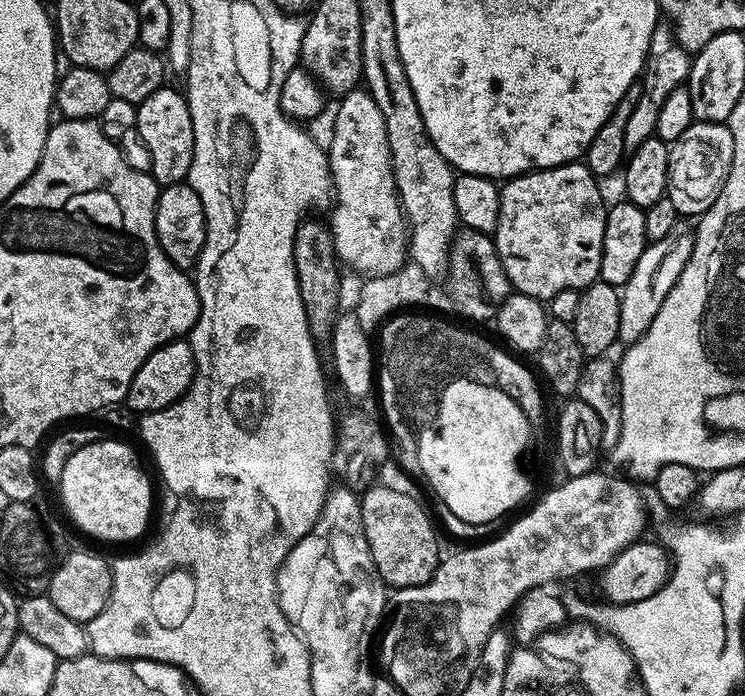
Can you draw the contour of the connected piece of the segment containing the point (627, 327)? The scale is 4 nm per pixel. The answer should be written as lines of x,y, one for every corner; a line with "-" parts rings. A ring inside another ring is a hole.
678,226
670,234
666,234
666,237
651,241
644,248
642,256
638,258
638,263
634,266
632,275
620,288
619,341
623,345
634,343
642,334
648,332
655,315
661,309
666,294
670,292
674,282
678,280
682,270
685,269
686,262
693,252
694,244
695,235
689,229
688,231
684,229
684,226

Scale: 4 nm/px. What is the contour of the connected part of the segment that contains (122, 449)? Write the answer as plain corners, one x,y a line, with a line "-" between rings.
101,438
90,446
82,446
82,450
66,462
58,488
69,518
96,540
136,540
148,528
148,519
152,516
152,484
140,469
135,450
120,440

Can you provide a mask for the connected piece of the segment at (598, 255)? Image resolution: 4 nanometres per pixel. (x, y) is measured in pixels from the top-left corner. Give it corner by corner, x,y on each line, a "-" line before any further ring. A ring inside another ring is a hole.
573,162
557,168
525,172
522,176
511,177
500,188
500,209
494,239
509,285
515,291
547,302
561,290
583,290
596,283
602,262
602,234
606,234
608,217
604,196
596,184
599,184
597,177
593,176
587,163

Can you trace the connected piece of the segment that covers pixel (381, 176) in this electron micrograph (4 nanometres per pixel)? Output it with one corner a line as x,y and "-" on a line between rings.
355,88
345,93
341,97
342,102
336,110
334,118
334,128
332,130
332,138
330,146
328,145
328,165
331,167
333,191
334,191
334,207
331,209
328,220
329,228
332,230
332,236
335,238
335,252
337,259
344,265
348,264
358,272
366,273
367,277
383,277
398,273
408,258
408,251
410,248
410,230
407,225
403,208
399,200
399,192
396,186
396,178
393,176
392,155
390,154
389,140
386,138
386,124
385,118
382,116
381,110
378,109
378,104
374,102
369,93
362,88

